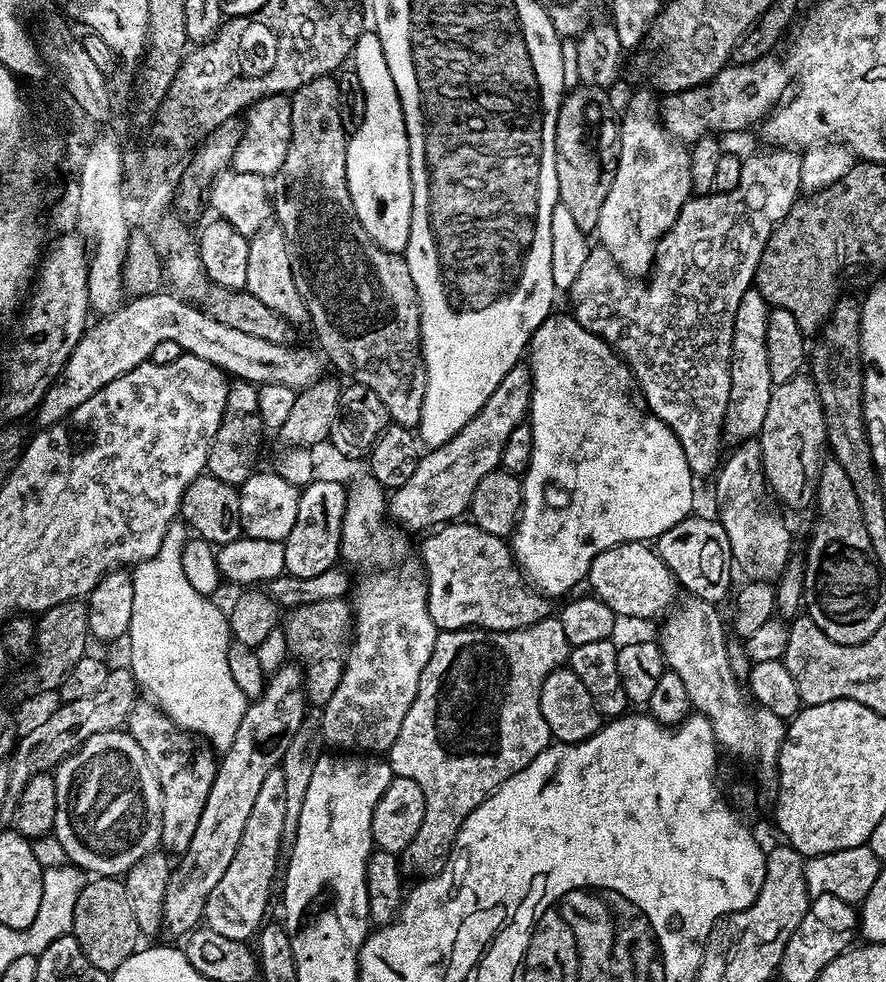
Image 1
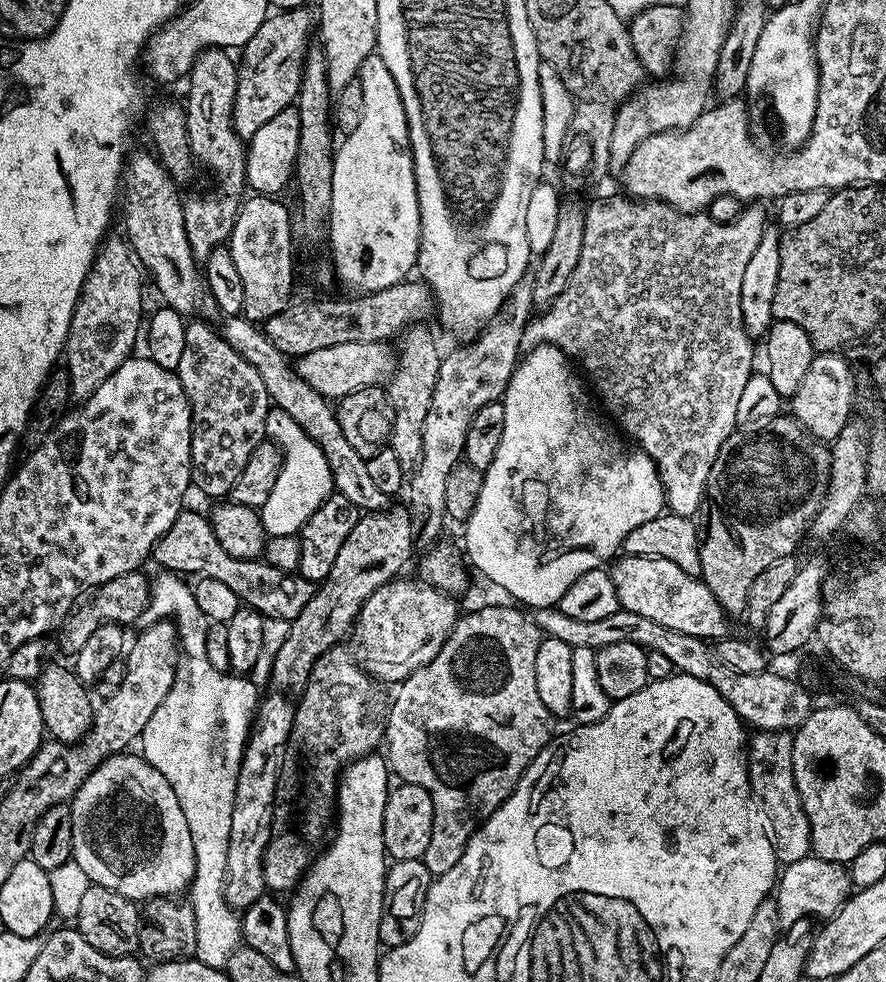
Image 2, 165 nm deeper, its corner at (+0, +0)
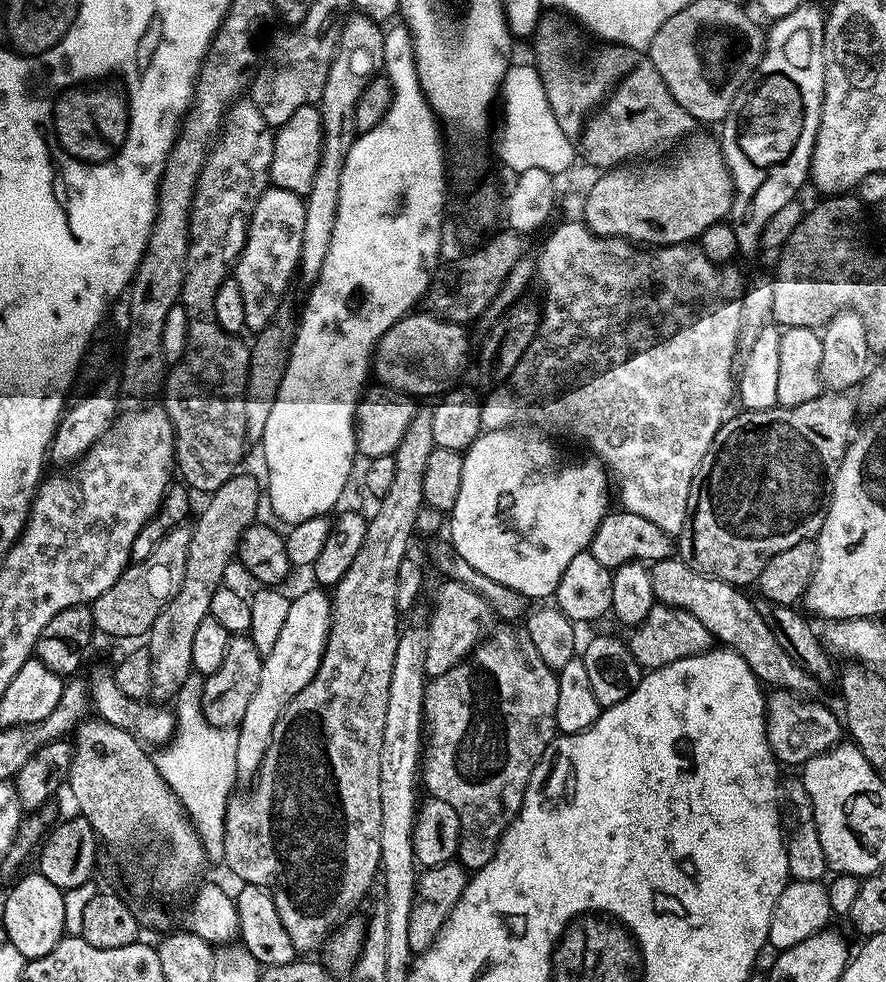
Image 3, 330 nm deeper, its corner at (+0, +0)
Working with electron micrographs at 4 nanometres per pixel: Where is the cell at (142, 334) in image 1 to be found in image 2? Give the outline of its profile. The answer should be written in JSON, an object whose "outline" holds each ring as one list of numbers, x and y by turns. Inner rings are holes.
{"outline":[[342,342,342,346,326,346,326,350,314,350,299,357,294,364,297,375,318,394,327,398,349,396,354,394,354,390,383,385,395,368,396,352,388,342]]}

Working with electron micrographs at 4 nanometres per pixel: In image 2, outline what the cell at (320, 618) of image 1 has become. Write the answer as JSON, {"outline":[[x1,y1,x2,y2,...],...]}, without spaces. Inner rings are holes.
{"outline":[[393,578,388,583,383,584,360,608,360,613,356,616,354,625,354,637,356,636,356,648,354,656,361,668,369,676,377,681,399,685,401,680,405,680,414,670,426,666,442,650,446,638,454,630,458,619,456,604,451,595,447,592,439,592,436,588,421,582,419,579,404,580,405,578]]}

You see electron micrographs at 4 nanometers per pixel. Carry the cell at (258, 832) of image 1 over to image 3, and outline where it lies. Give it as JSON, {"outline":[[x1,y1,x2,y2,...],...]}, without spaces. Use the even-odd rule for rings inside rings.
{"outline":[[311,587,301,596,291,597,292,605,286,614,286,622,274,642,274,650,270,650,270,654,263,656,264,665,262,674,258,678,258,686,254,690,254,698,250,698,250,703,246,706,246,714,242,714,236,728,237,781,255,781,256,772,260,769,260,763,266,754,266,746,270,746,270,734,274,730,274,722,278,722,278,718,294,698,294,694,298,694,302,686,310,683,322,662,322,654,328,641,328,631,332,625,332,601,323,587]]}

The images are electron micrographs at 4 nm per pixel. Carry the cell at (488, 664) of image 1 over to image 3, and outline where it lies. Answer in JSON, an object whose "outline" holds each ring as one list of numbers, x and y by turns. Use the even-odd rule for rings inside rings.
{"outline":[[500,626,492,637,481,639,480,643,468,653,466,660,461,660,459,664,446,670,446,674,433,676,427,681,424,690,424,718,426,721,426,747,422,752,422,784,428,787,428,796,442,798,442,802,454,806,458,814,460,823,460,837,458,838,458,850,456,860,463,864,465,869,475,870,486,866,490,858,494,858,496,847,500,845,500,839,504,832,512,825,513,818,520,813,520,807,524,801,524,791,530,782,530,774,534,766,542,758,546,746,558,735,556,727,556,711,558,710,558,675,553,672,546,662,542,662,542,657,538,654,534,642,530,642,530,634,520,626]]}

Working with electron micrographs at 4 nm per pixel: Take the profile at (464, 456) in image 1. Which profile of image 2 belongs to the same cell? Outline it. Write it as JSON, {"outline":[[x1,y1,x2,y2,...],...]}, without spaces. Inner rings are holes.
{"outline":[[392,506,387,511,361,515,354,530,350,530,346,542,342,542,342,550,338,550,338,558,334,558,334,566,330,566,330,574,319,581,302,614,290,621,290,634,286,634,286,642,282,642,282,647,278,649,278,658,274,658,272,667,271,683,280,687,277,689,299,693,308,681,308,672,314,662,337,647,347,632,349,635,353,631,356,616,366,598,403,573,400,571,404,563,414,553,414,527,409,513,401,508]]}

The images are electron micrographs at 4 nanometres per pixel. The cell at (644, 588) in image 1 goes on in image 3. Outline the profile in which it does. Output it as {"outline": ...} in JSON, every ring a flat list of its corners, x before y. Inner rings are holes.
{"outline":[[679,558,655,561,650,571,657,601,694,614,694,618,698,618,698,622,702,622,702,626,710,630,713,641,719,642,723,647,733,648,738,655,746,658,746,666,750,666,752,673,760,679,761,685,772,690,795,692,797,696,805,698,817,695,816,679,806,674,806,670,797,666,790,654,786,654,786,650,778,646,770,626,766,626,761,609,756,609,751,598,744,593,747,591,741,590,735,584,704,576]]}

